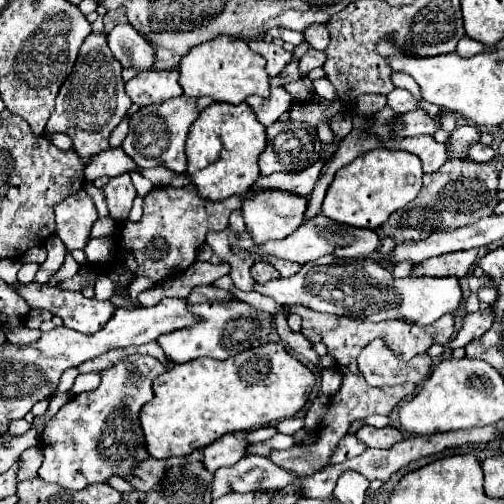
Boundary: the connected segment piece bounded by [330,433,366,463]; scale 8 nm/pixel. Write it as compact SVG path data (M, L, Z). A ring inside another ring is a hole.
M346 433L346 435L340 439L340 443L338 443L338 447L336 447L330 463L342 463L342 461L346 461L346 459L352 459L352 457L364 453L364 449L366 449L366 445L364 445L354 433Z

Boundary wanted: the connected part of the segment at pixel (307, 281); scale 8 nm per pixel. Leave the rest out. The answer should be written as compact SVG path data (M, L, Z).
M334 255L318 257L302 269L284 279L256 283L256 291L272 297L278 305L302 305L318 313L344 315L366 321L402 319L418 325L438 321L446 313L454 313L462 305L462 289L458 277L422 277L422 279L394 279L392 273L374 259L340 259Z

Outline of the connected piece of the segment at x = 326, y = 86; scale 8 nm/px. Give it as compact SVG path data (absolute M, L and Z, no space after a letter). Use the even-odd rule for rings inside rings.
M327 78L316 79L312 81L312 84L315 93L320 97L329 101L335 101L337 99L335 89Z

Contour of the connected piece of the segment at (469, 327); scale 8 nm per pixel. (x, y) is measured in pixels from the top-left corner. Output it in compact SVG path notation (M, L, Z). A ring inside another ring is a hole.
M484 307L484 309L478 309L476 313L468 313L462 329L458 331L458 337L450 343L450 347L452 349L466 347L470 341L480 339L492 327L494 319L496 319L496 311L492 307Z

